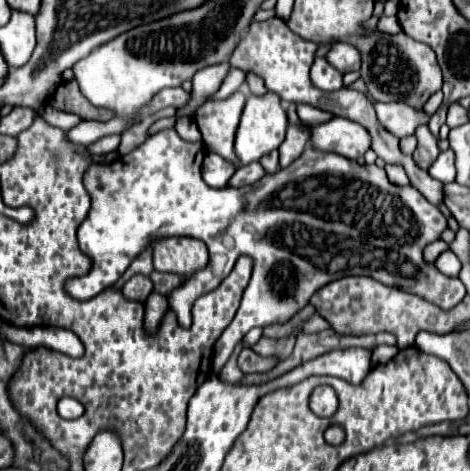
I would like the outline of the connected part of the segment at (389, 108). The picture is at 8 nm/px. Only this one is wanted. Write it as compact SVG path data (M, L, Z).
M377 102L375 112L381 126L397 138L411 136L419 124L429 120L427 114L417 112L415 108L409 108L405 102L389 102L389 104Z

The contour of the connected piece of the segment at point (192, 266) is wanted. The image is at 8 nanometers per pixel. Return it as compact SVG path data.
M165 238L155 242L153 264L157 272L173 272L187 280L209 264L209 254L201 240Z

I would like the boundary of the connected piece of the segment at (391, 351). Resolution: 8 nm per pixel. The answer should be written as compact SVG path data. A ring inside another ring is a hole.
M381 344L381 346L377 346L377 348L371 350L371 360L373 360L375 366L379 366L379 364L387 364L397 352L399 352L397 346L385 346L385 344Z

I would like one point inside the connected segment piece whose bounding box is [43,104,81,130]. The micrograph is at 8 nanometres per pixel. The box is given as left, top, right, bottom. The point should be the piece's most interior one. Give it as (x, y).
(55, 117)

